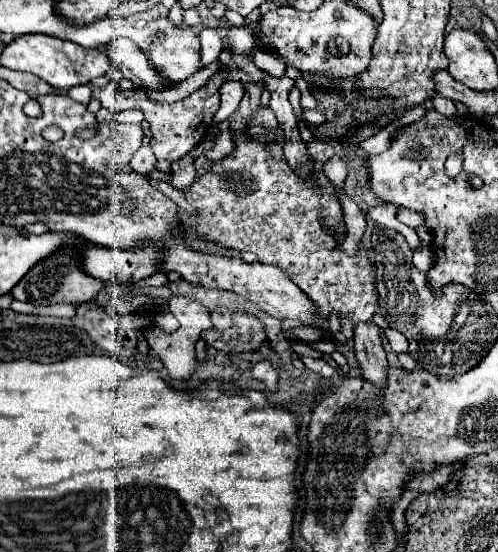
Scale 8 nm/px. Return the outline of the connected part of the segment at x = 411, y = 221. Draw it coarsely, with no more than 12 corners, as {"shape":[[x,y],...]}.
{"shape":[[398,208],[398,220],[410,228],[424,224],[424,214]]}

